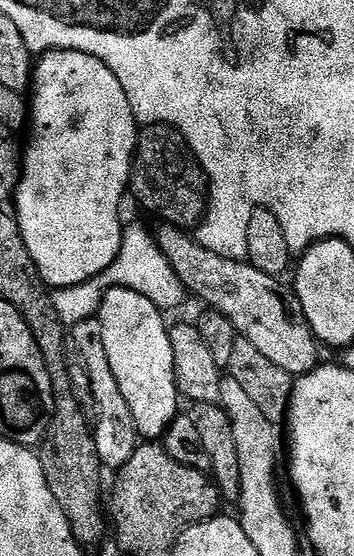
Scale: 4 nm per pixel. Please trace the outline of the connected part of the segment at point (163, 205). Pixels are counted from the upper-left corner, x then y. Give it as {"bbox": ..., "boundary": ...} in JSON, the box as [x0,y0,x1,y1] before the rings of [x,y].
{"bbox":[129,124,209,230],"boundary":[[[148,124],[140,127],[135,143],[135,161],[131,163],[129,192],[132,197],[135,195],[139,199],[141,207],[148,208],[155,216],[160,216],[160,221],[178,225],[186,230],[191,228],[190,224],[195,226],[202,221],[209,203],[209,185],[203,167],[197,162],[183,135],[168,124]]]}

